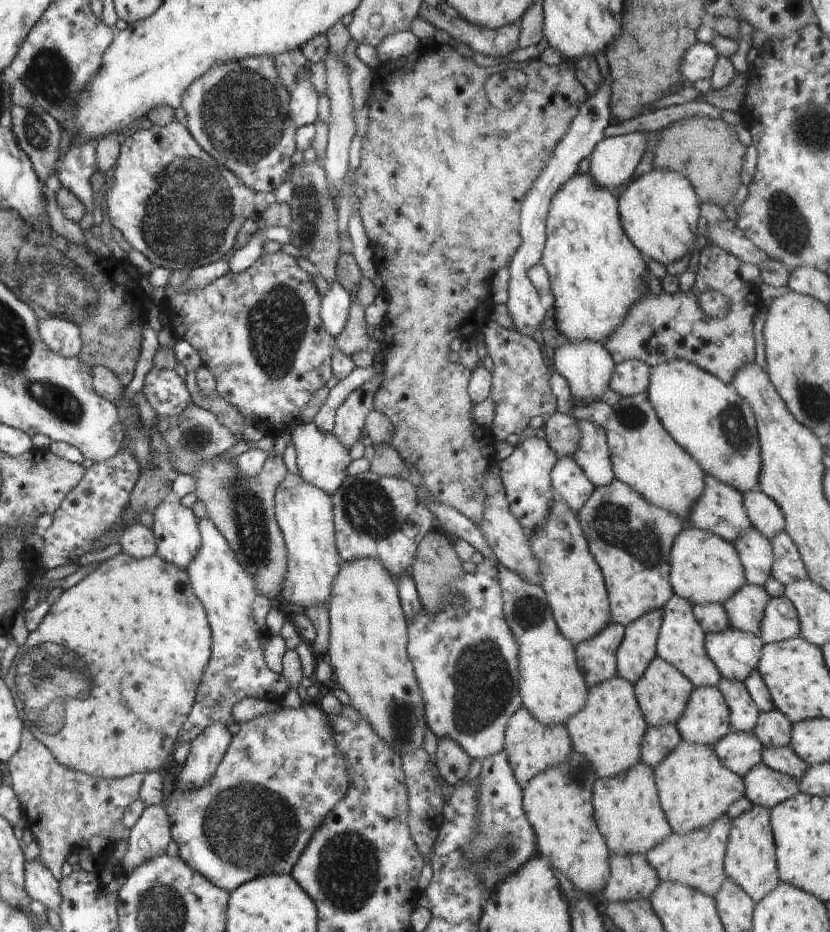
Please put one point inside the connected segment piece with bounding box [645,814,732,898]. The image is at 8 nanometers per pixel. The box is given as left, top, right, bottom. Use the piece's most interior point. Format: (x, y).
(696, 859)

